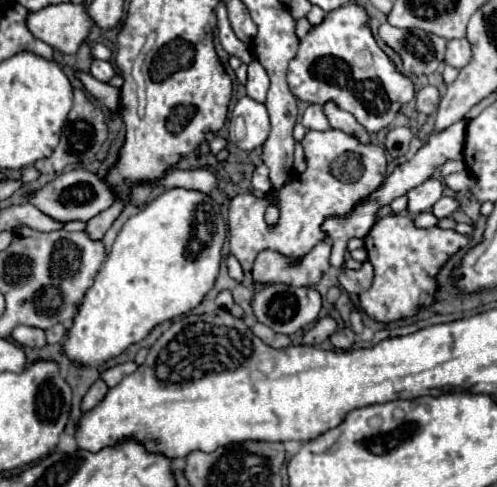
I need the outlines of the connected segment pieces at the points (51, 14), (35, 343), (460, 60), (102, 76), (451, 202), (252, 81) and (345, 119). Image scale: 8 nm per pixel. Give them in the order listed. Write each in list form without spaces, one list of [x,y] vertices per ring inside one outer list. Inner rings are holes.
[[[57,3],[27,17],[29,31],[61,53],[77,53],[93,21],[85,3]]]
[[[19,325],[17,329],[13,329],[11,337],[19,345],[27,345],[27,347],[43,347],[47,343],[43,329],[33,329],[27,325]]]
[[[465,39],[447,41],[447,47],[445,47],[445,63],[447,65],[461,69],[469,63],[469,57],[471,57],[469,41],[465,41]]]
[[[95,59],[91,63],[91,75],[99,81],[109,81],[115,75],[115,71],[113,71],[113,65],[109,61],[97,61]]]
[[[441,197],[435,205],[433,205],[433,215],[437,217],[437,219],[443,219],[443,217],[449,217],[455,209],[459,207],[459,203],[453,199],[453,197]]]
[[[259,61],[249,63],[249,79],[247,79],[247,95],[259,103],[265,101],[269,89],[269,77]]]
[[[333,101],[325,103],[325,105],[323,105],[323,109],[325,109],[327,117],[329,117],[331,127],[341,129],[341,131],[345,131],[345,133],[349,133],[349,135],[357,137],[357,139],[359,139],[359,143],[371,143],[369,133],[365,131],[365,127],[363,127],[363,125],[361,125],[361,123],[359,123],[351,113],[337,109],[337,105],[333,105]]]

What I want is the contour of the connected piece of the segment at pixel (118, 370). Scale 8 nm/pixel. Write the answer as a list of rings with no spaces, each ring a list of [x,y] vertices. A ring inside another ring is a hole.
[[[129,361],[129,363],[123,363],[123,365],[117,365],[117,367],[111,367],[103,373],[103,381],[107,383],[107,387],[115,387],[125,375],[133,373],[137,369],[135,361]]]

